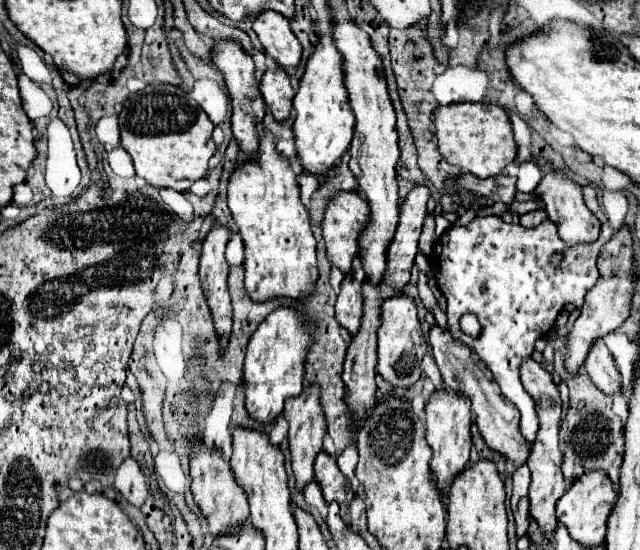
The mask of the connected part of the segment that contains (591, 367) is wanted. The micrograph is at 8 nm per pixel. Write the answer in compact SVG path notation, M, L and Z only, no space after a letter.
M596 340L592 344L592 350L584 362L584 368L588 372L588 376L592 378L592 382L598 386L598 390L602 390L608 396L614 396L616 392L620 392L622 382L620 382L620 372L614 364L614 358L610 354L610 350L606 348L604 340Z

